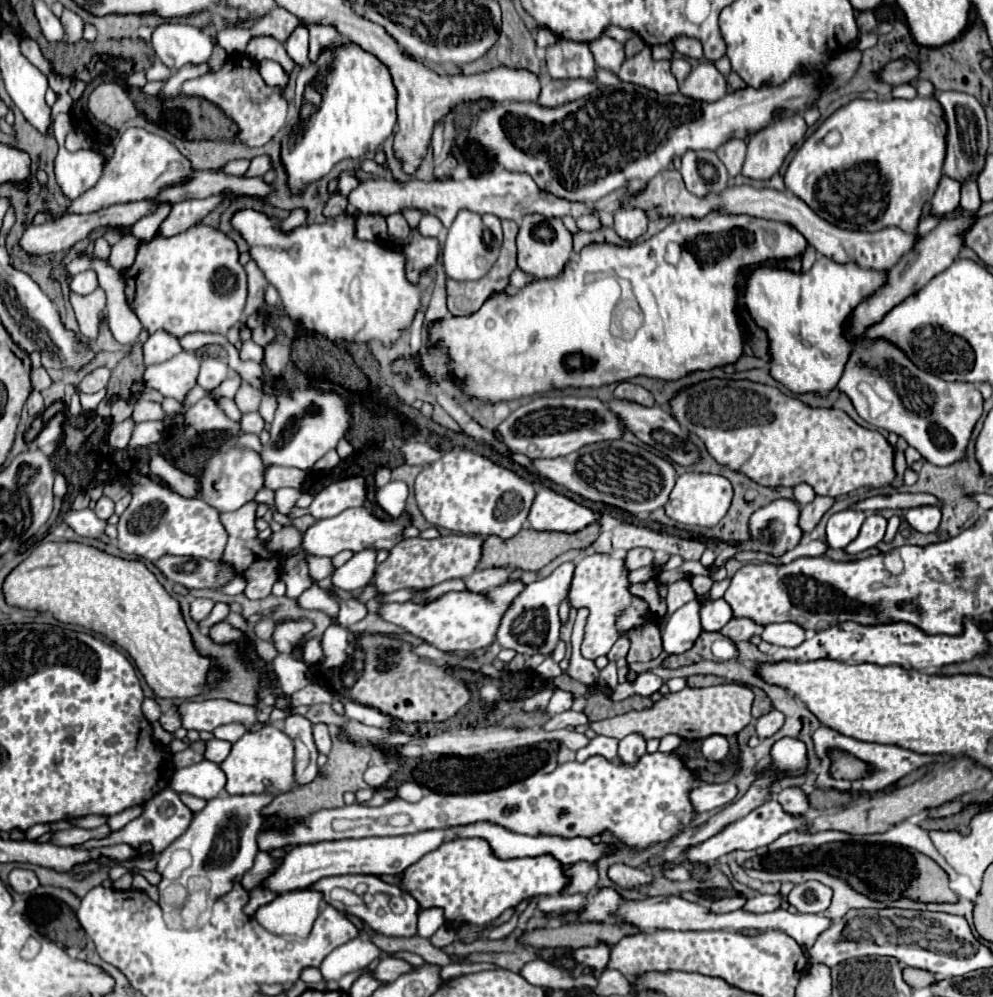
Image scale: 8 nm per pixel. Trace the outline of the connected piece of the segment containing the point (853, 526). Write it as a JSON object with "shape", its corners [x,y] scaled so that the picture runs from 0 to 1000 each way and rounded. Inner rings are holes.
{"shape":[[[849,512],[833,522],[833,546],[835,550],[851,550],[861,536],[865,536],[865,528],[871,522],[871,514],[867,512]]]}

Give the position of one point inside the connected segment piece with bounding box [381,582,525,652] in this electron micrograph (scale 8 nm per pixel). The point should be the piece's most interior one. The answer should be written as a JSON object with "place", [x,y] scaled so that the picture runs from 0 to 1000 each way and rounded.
{"place":[467,623]}

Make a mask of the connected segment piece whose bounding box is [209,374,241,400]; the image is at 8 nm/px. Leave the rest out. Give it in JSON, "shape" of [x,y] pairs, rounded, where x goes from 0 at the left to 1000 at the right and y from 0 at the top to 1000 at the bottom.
{"shape":[[[235,375],[233,379],[229,379],[221,389],[217,389],[210,397],[212,399],[223,399],[223,397],[229,397],[229,399],[235,399],[237,397],[237,393],[241,391],[241,387],[243,387],[243,379],[239,377],[239,375]]]}

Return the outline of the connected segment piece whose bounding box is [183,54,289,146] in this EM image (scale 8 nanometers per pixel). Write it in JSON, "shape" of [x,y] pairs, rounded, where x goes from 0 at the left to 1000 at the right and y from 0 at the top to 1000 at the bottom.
{"shape":[[[245,54],[241,58],[229,58],[221,72],[210,72],[200,78],[186,80],[184,94],[200,96],[219,104],[241,126],[239,140],[247,142],[249,146],[269,144],[285,128],[291,110],[291,102],[285,96],[285,88],[267,84],[261,74],[259,62]]]}

